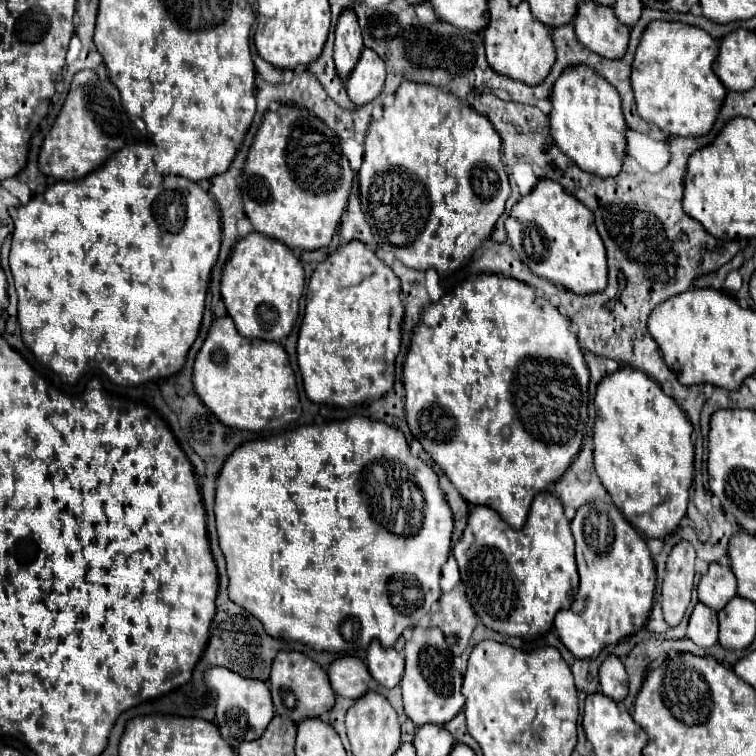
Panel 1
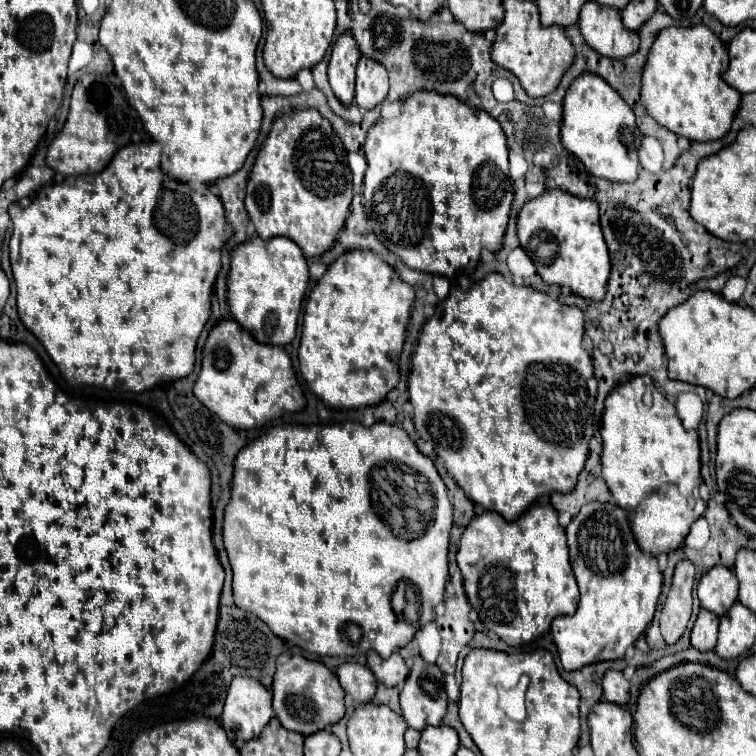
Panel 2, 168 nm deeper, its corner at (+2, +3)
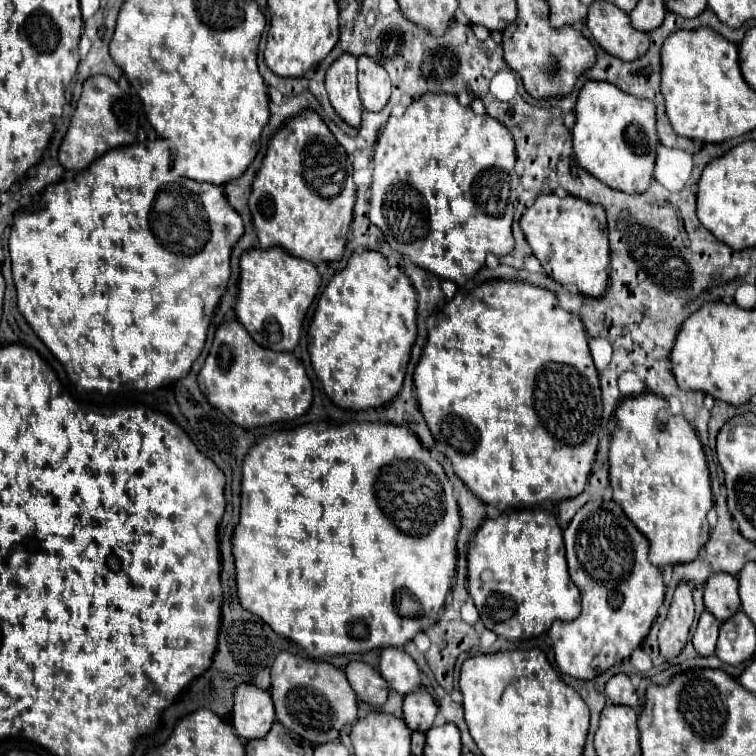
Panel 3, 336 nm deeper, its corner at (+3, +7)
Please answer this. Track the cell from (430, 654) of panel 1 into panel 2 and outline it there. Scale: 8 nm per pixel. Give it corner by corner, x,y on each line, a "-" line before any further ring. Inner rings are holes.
420,654
414,656
410,674
400,692
400,706
402,706
402,714
408,722
408,726
414,730
422,730
426,726
438,726
442,722
442,718
448,710
448,696
444,690
444,672
438,668
438,664
424,662
424,658

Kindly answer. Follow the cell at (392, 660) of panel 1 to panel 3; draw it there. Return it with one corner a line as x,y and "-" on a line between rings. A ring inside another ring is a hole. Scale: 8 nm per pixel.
385,648
379,658
379,672
401,696
407,696
423,686
419,666
403,648

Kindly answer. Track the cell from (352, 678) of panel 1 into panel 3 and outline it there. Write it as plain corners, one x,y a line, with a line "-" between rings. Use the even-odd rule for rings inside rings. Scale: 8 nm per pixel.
349,662
349,666
345,668
345,674
349,684
357,692
359,700
377,708
387,702
389,684
375,668
371,668
365,662

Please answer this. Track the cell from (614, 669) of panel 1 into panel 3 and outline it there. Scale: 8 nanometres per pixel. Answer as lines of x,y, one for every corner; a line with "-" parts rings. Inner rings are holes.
627,674
613,676
605,686
605,694
613,704
623,704
623,706
631,706
631,708
639,706
637,688
631,684

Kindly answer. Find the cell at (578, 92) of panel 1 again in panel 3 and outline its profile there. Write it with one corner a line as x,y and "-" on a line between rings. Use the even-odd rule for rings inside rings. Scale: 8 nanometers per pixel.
585,82
585,86
579,92
575,114
577,114
577,120
571,134
573,134
575,156
581,168
591,172
597,180
601,180
609,188
615,188
627,194
647,192
649,184
653,182
653,168
655,168
655,158
659,148
659,136
655,126
657,122
655,104
647,98
635,98
631,94
625,94
609,82

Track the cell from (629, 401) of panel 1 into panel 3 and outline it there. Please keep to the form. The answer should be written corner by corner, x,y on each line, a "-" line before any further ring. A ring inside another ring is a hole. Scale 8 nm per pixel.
645,392
641,396
621,400
617,408
617,426
611,432
609,478
613,488
613,502
623,508
635,528
649,540
649,560
653,566
665,568
693,562
697,558
699,550
709,538
707,512
713,508
709,468
695,430
685,416
677,416
669,410
665,398
653,396
653,392

